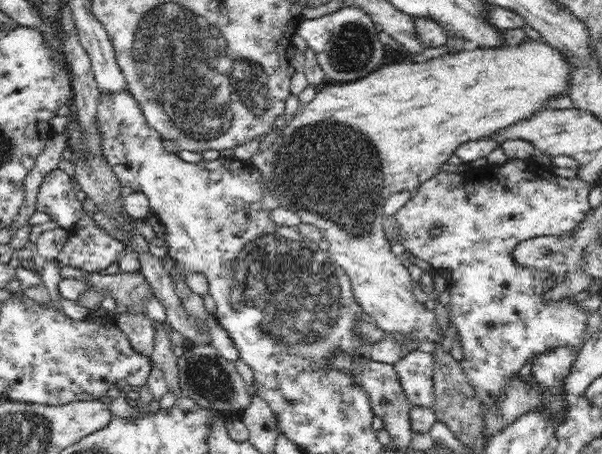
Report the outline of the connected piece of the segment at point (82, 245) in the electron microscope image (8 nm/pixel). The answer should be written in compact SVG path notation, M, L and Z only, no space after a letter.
M85 205L85 209L87 213L83 221L89 221L89 224L70 234L69 241L63 245L57 261L61 266L77 267L87 273L105 271L124 255L127 245L105 233L92 220L91 207Z

